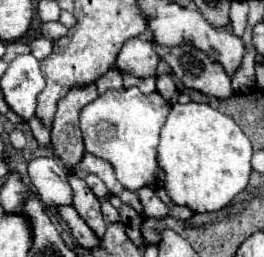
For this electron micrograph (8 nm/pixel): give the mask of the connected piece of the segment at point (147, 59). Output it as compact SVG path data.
M133 37L119 51L115 67L135 77L153 77L157 63L159 57L153 51L153 43L141 37Z

